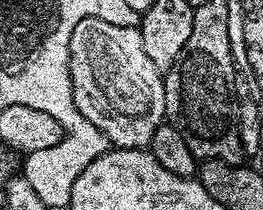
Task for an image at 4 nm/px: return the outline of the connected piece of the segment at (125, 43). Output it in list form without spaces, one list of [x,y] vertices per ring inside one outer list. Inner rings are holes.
[[[95,16],[76,22],[76,30],[72,30],[70,39],[70,77],[72,94],[80,114],[92,122],[96,130],[103,132],[113,147],[146,148],[156,128],[166,120],[166,81],[152,58],[148,58],[144,38],[137,27],[112,26],[112,22],[104,22]]]

